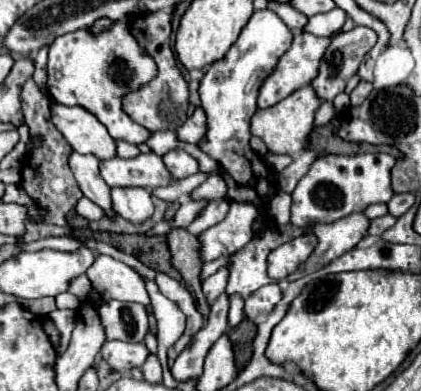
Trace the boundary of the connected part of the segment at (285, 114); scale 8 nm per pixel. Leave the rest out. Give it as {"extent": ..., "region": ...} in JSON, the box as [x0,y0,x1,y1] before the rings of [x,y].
{"extent":[251,85,321,155],"region":[[[309,85],[301,87],[291,95],[287,95],[283,101],[267,109],[257,109],[257,113],[251,117],[251,133],[255,137],[261,137],[271,153],[299,155],[303,153],[303,147],[309,139],[309,133],[313,129],[313,115],[319,105],[321,105],[321,99],[317,97],[317,93]]]}

